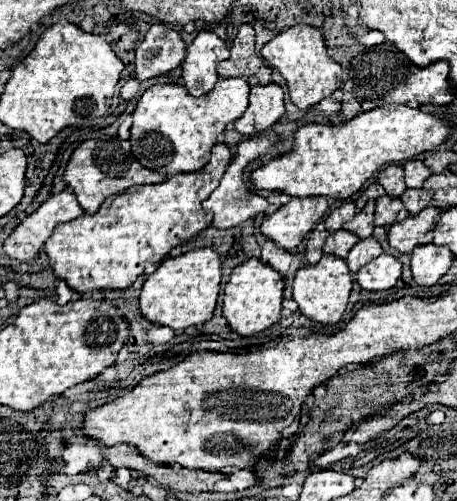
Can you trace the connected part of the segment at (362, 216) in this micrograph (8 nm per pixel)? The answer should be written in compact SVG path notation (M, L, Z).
M369 200L361 212L355 214L353 220L345 222L345 230L355 232L359 238L367 238L373 234L373 210L375 210L375 200Z

